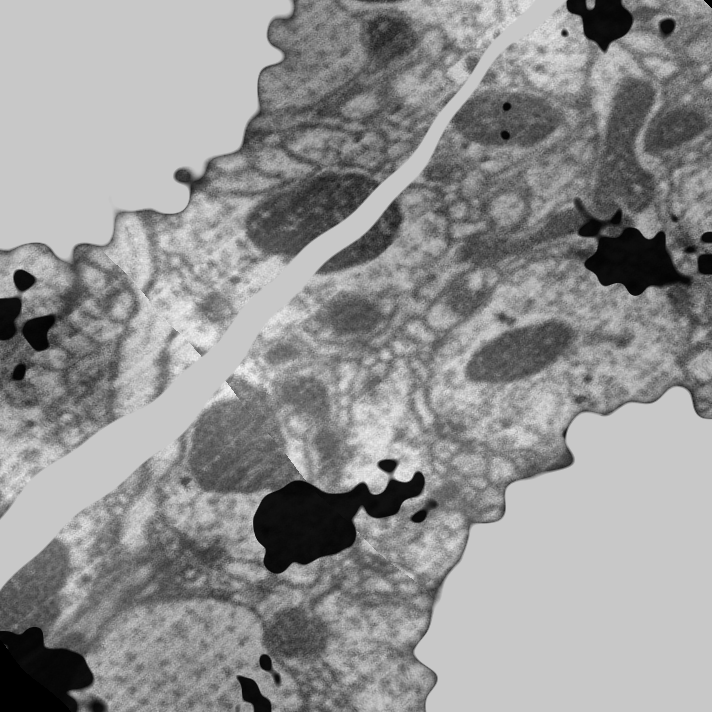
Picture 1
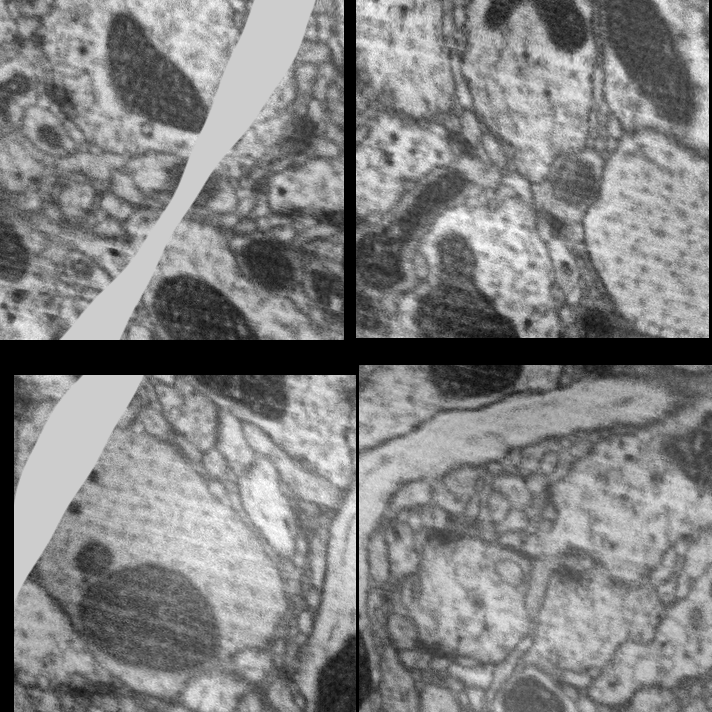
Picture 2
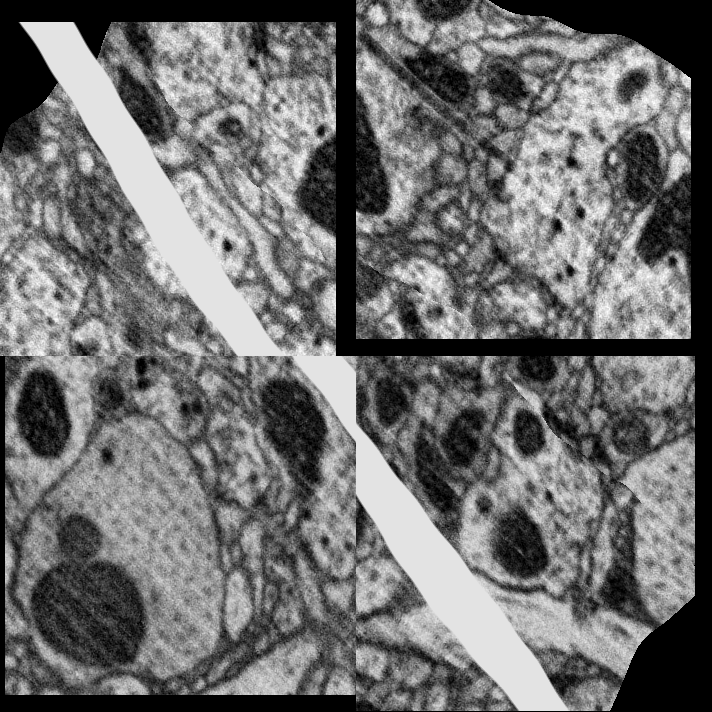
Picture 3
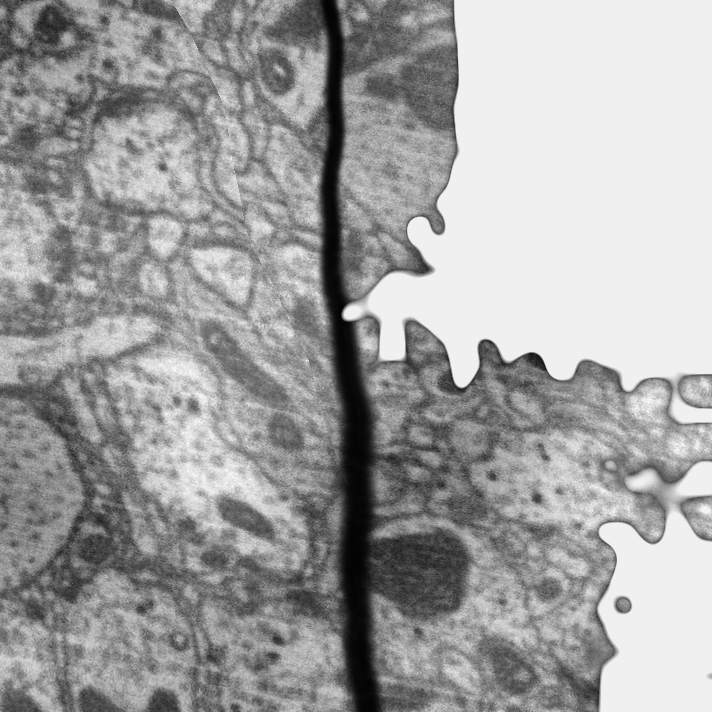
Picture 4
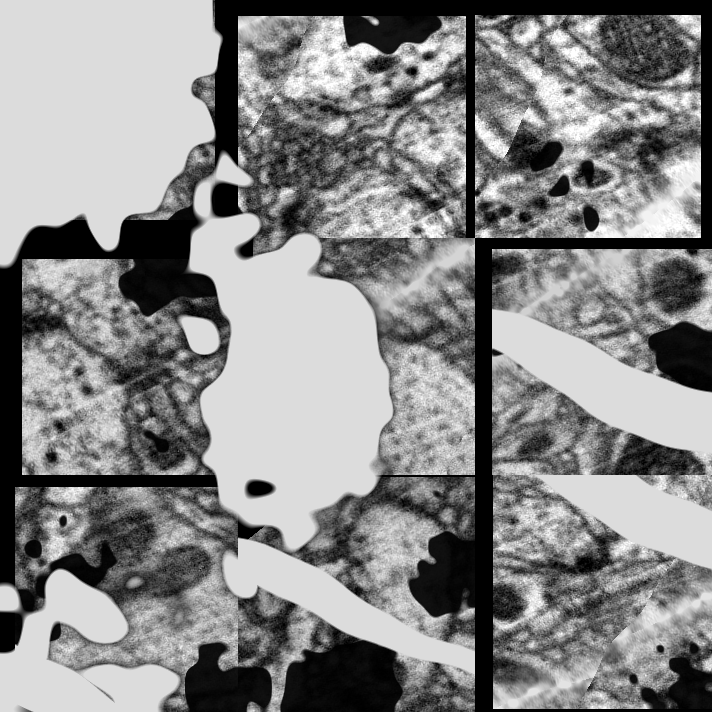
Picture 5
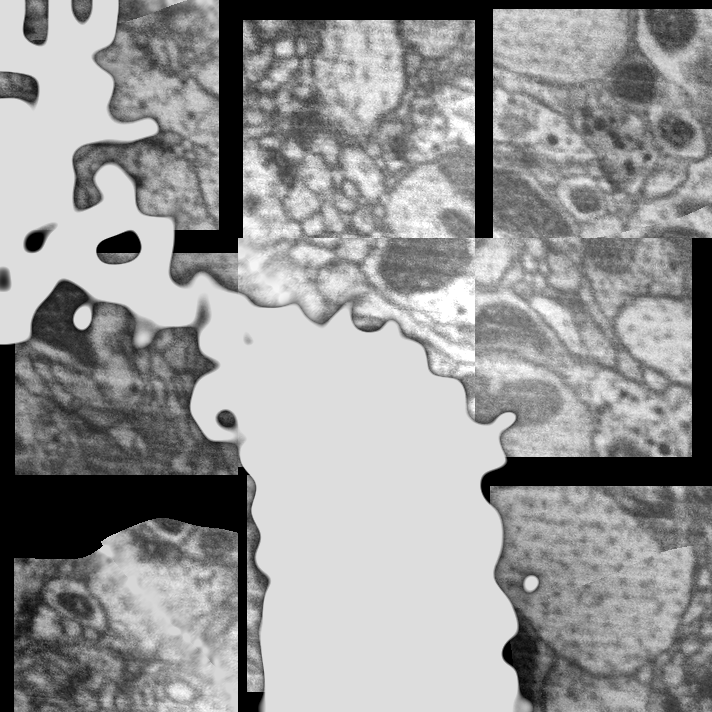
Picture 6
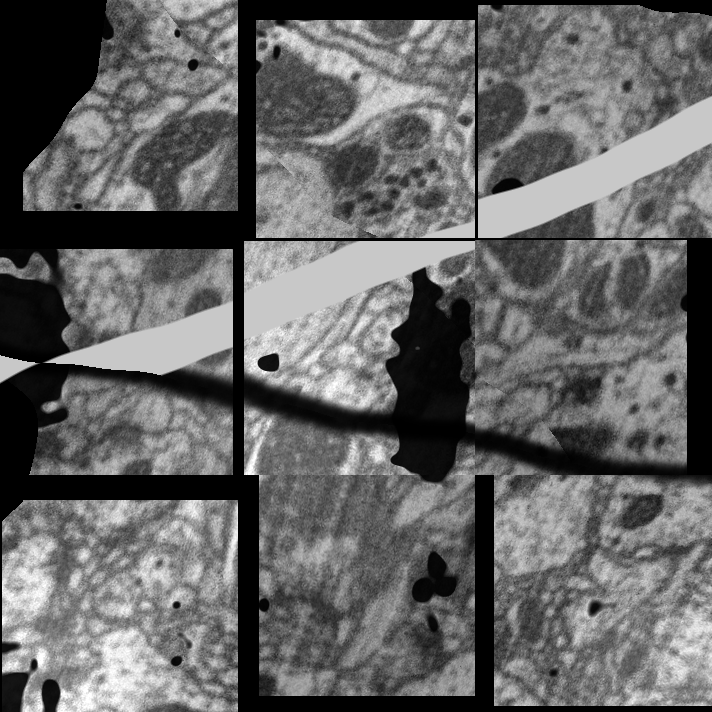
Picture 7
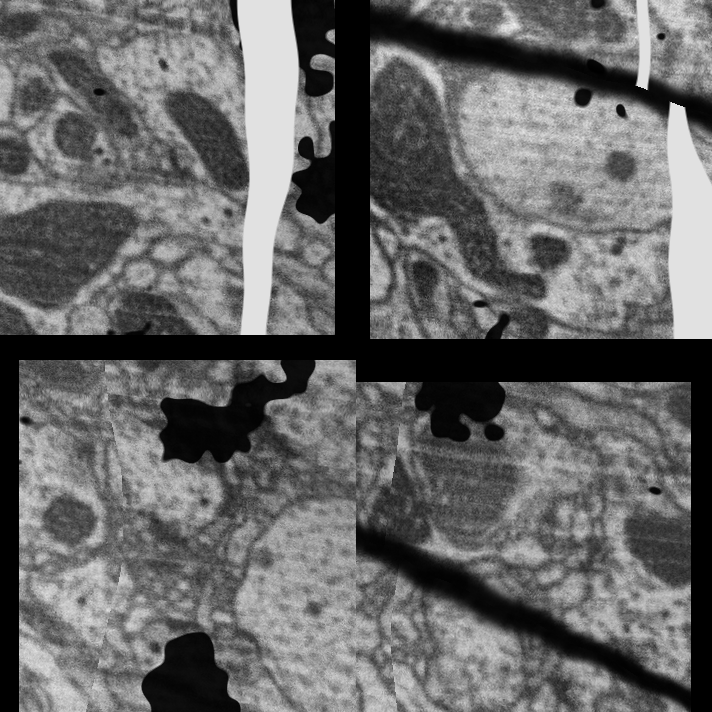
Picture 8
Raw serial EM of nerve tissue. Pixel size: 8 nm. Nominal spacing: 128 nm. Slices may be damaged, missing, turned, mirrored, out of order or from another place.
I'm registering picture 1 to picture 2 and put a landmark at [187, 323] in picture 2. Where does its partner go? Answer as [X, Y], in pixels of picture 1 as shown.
[333, 198]

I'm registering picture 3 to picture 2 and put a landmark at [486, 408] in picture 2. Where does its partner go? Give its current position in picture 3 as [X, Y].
[508, 585]

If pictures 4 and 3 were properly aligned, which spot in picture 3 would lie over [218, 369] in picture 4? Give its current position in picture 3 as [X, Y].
[469, 541]

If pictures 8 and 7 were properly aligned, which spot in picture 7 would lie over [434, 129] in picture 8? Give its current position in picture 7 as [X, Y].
[287, 133]

